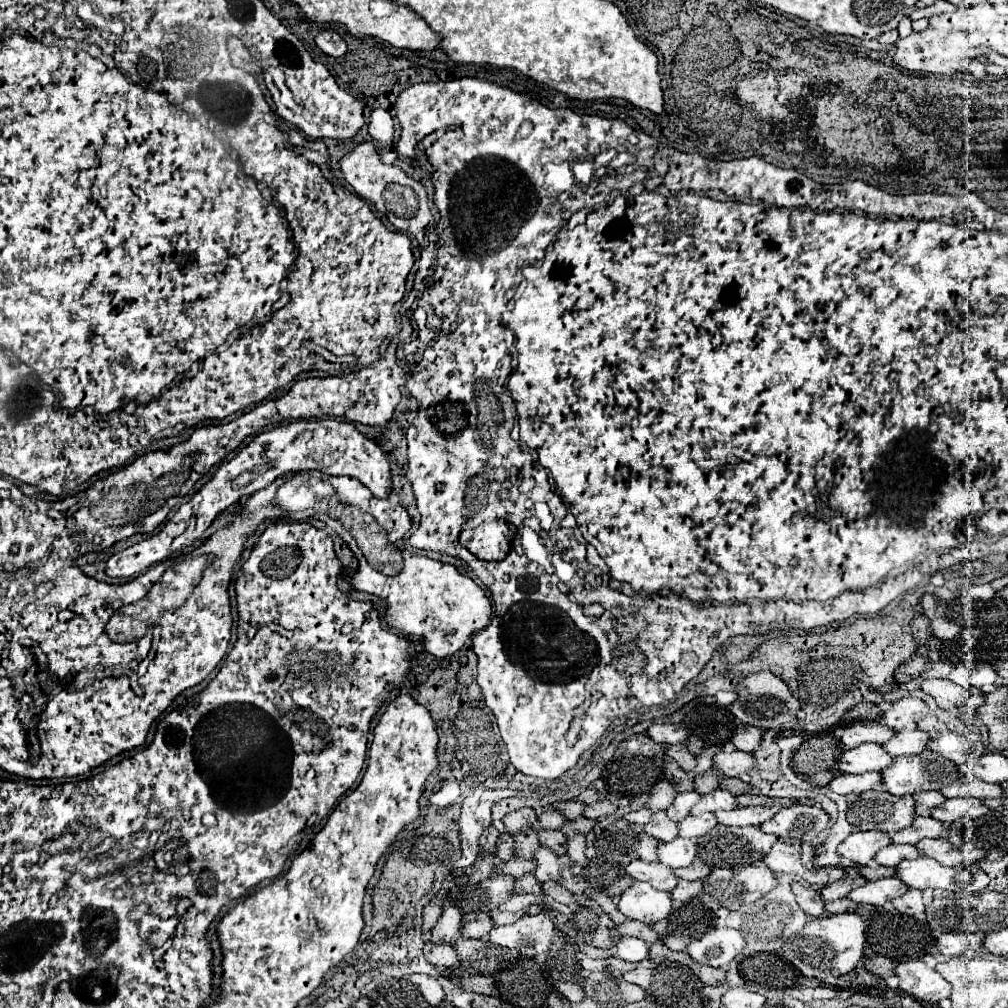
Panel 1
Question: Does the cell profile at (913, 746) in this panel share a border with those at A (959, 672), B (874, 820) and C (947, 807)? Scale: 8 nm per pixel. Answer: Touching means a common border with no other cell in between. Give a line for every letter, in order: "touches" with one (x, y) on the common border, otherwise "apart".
A: apart
B: apart
C: apart

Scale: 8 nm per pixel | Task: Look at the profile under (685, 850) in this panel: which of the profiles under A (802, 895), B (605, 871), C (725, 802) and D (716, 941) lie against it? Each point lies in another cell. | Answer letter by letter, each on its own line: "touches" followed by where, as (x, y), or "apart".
A: apart
B: touches (656, 853)
C: apart
D: apart

